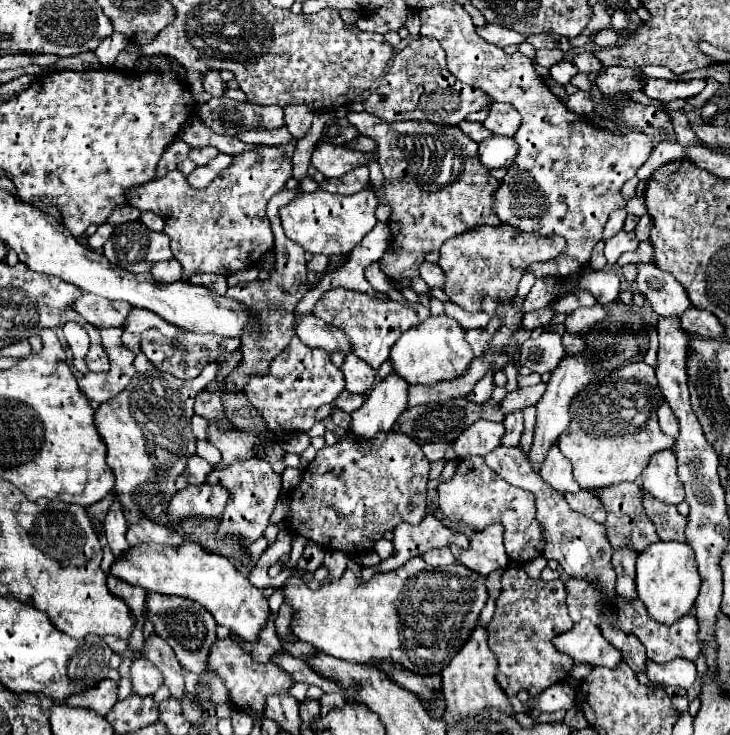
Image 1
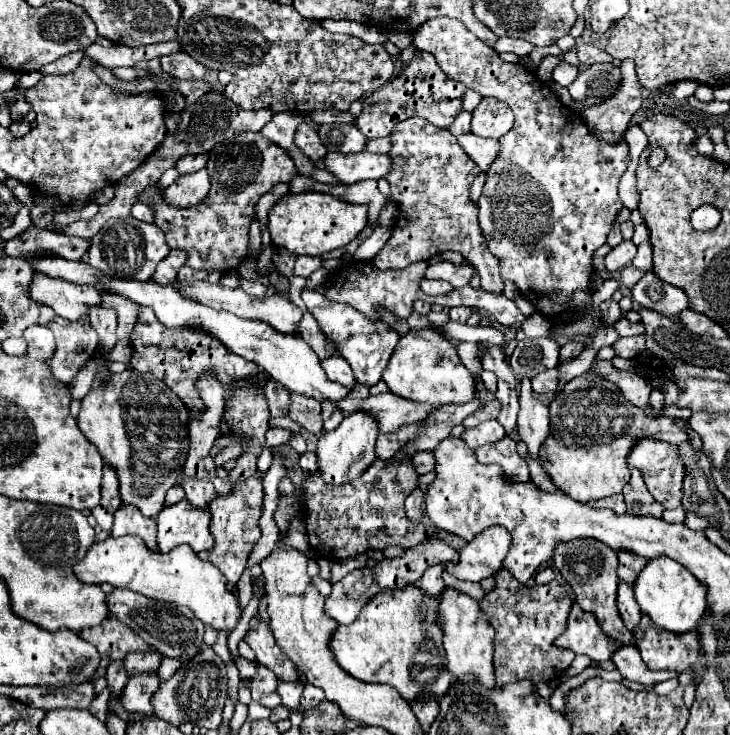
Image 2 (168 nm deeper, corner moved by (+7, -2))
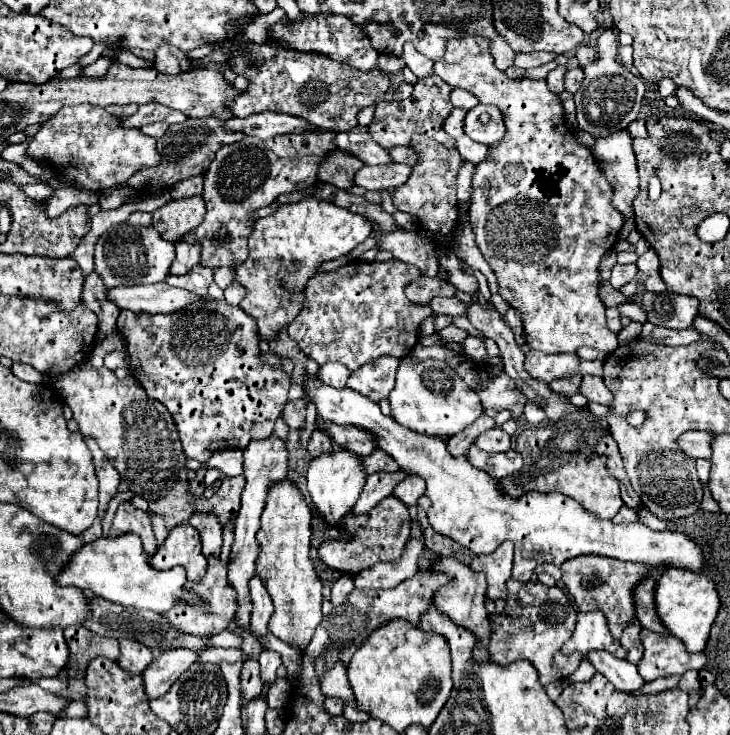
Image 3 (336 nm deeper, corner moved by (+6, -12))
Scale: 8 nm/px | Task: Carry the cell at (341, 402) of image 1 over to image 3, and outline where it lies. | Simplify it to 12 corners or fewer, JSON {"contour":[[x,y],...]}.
{"contour":[[315,428],[309,452],[319,454],[333,448],[327,432]]}

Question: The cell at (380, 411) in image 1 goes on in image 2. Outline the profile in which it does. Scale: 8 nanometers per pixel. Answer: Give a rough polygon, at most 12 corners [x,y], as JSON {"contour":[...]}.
{"contour":[[366,412],[318,438],[318,472],[338,486],[376,460],[378,424]]}

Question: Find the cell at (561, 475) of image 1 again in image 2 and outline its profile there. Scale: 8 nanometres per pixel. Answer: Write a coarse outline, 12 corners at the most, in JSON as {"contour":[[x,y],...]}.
{"contour":[[529,378],[520,390],[518,436],[530,456],[550,430],[548,406],[534,398]]}

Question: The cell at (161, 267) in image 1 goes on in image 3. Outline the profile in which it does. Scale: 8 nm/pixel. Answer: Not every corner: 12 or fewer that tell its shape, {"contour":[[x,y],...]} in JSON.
{"contour":[[175,244],[169,274],[187,274],[201,256],[199,244]]}

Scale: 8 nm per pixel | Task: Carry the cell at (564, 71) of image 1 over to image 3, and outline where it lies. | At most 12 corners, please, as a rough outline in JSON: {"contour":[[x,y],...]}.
{"contour":[[573,68],[565,74],[565,90],[577,92],[583,70]]}

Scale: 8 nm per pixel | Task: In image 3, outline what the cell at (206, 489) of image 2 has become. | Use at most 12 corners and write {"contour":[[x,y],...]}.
{"contour":[[195,512],[189,524],[199,530],[205,556],[221,552],[221,520]]}

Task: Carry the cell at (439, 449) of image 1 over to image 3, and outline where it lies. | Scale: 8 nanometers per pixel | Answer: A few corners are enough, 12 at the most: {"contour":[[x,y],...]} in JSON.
{"contour":[[407,476],[393,494],[405,504],[415,506],[425,494],[421,476]]}

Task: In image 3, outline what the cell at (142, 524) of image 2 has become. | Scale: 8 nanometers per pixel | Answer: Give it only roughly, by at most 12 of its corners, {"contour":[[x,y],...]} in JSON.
{"contour":[[123,502],[109,536],[141,536],[149,558],[157,552],[149,516]]}

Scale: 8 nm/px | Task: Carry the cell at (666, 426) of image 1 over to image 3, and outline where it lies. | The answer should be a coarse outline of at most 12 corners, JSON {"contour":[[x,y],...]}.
{"contour":[[583,376],[579,392],[589,402],[611,404],[613,394],[599,376]]}

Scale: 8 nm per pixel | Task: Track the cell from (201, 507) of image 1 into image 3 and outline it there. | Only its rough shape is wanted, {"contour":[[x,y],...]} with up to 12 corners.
{"contour":[[177,524],[149,564],[157,570],[183,566],[189,580],[207,568],[199,532]]}

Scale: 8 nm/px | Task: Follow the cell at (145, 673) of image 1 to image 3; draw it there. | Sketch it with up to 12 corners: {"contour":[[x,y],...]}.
{"contour":[[121,640],[117,664],[129,674],[141,674],[153,652],[133,640]]}

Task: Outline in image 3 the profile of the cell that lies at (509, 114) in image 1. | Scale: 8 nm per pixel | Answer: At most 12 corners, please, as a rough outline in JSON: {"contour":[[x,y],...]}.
{"contour":[[495,106],[467,112],[465,134],[485,146],[497,144],[507,128]]}

